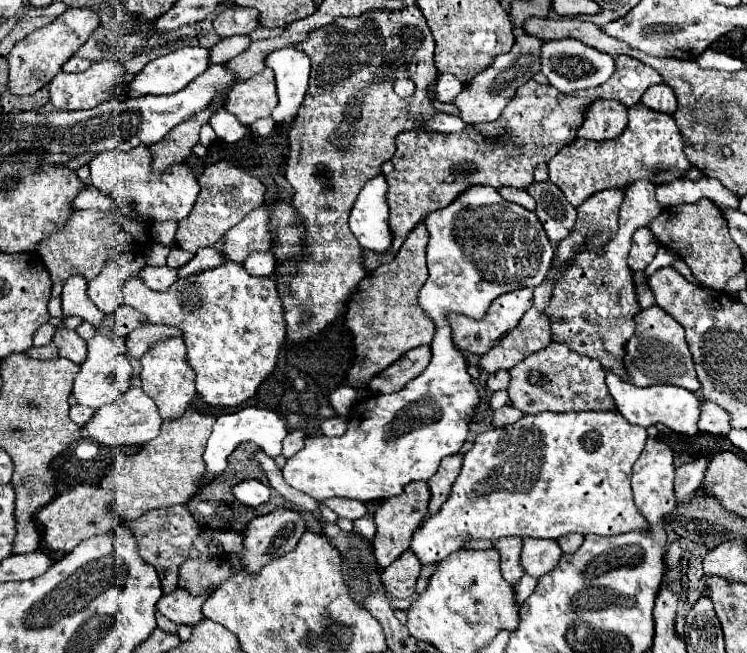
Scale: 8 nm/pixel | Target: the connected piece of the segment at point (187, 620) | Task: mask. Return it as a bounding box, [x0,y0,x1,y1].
[158,589,206,625]

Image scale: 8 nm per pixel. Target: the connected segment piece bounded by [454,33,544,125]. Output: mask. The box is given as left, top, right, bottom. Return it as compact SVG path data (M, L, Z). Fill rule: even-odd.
M518 33L514 47L500 55L492 67L484 69L482 73L478 73L478 77L474 81L470 81L470 85L464 85L462 93L454 99L454 105L460 109L460 119L468 125L476 125L476 123L490 123L496 121L502 113L502 109L510 103L510 99L514 97L516 89L520 85L524 85L526 81L530 81L538 71L540 71L540 49L542 49L540 39L526 35L526 33Z

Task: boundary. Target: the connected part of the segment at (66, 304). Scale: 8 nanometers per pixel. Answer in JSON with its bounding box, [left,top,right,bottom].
[62,273,102,327]

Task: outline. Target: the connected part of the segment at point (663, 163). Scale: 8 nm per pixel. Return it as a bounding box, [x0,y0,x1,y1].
[548,103,692,207]

